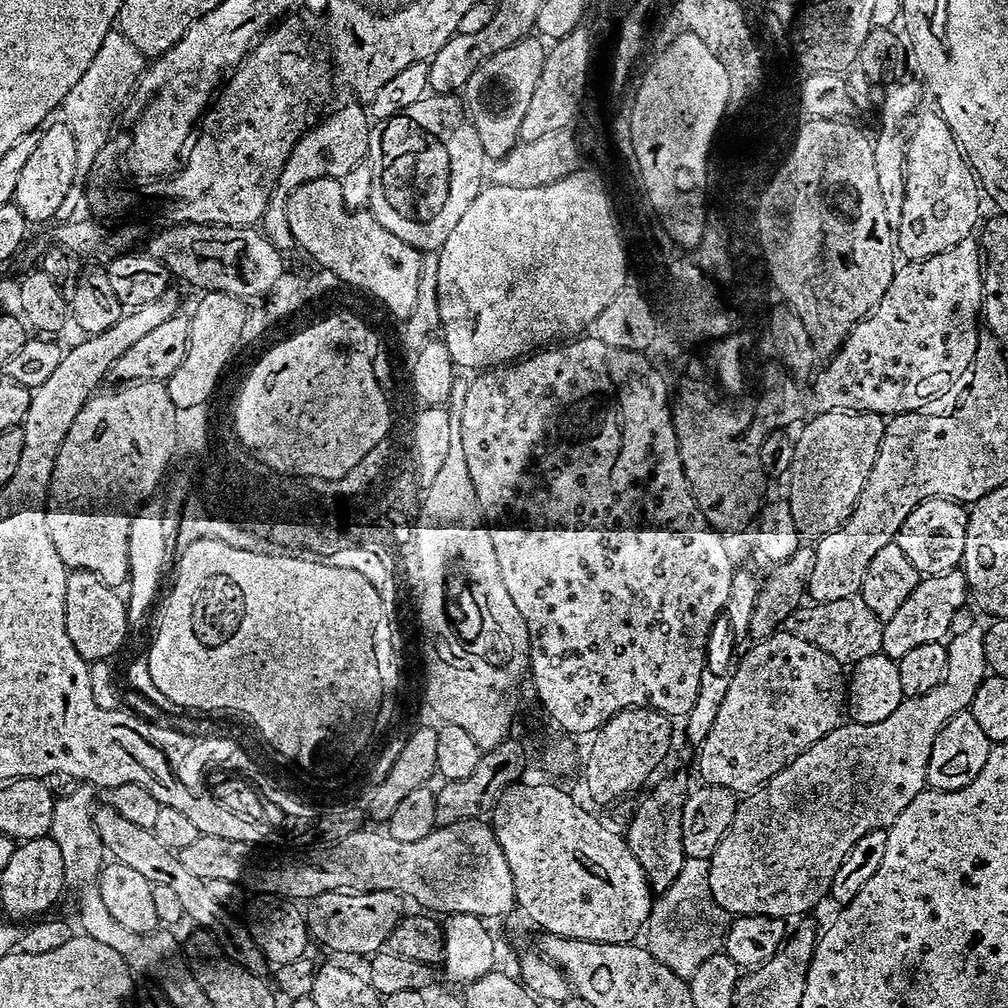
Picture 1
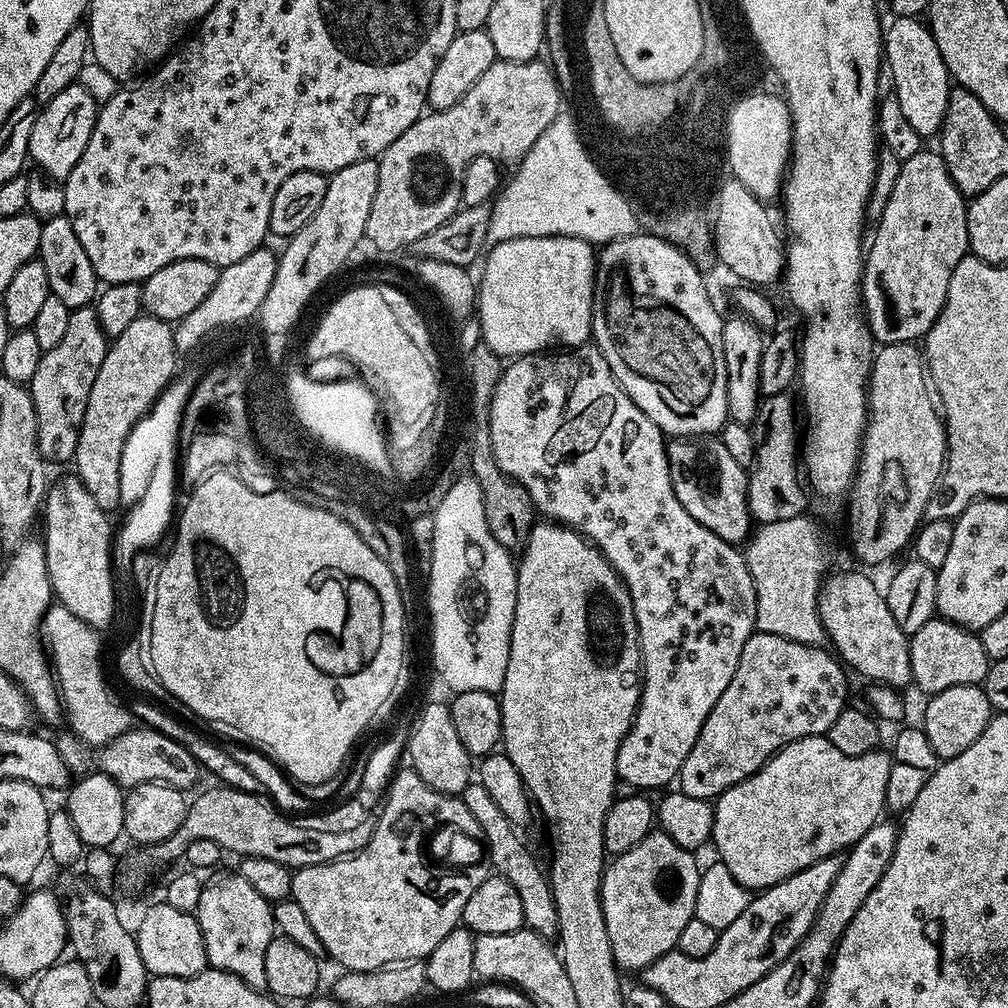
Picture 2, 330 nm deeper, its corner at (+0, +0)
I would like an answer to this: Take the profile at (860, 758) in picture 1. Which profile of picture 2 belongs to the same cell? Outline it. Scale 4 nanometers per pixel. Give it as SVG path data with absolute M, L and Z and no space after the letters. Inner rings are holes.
M827 735L807 736L798 742L790 742L781 752L773 754L753 776L730 786L730 790L726 790L721 796L716 797L714 801L716 813L714 814L711 843L716 844L716 852L720 855L717 856L719 863L724 864L726 870L730 870L730 874L734 874L734 878L742 886L746 886L749 890L763 890L790 878L790 874L798 874L798 870L806 870L810 866L814 866L814 862L818 862L822 858L847 853L852 844L858 842L858 838L862 838L862 834L866 834L866 830L870 830L870 826L878 823L881 819L880 812L885 811L886 782L890 782L891 765L892 757L887 751L873 750L851 756L842 753L837 746L832 745Z

